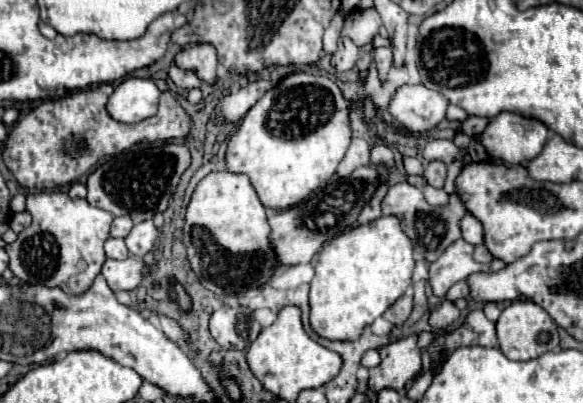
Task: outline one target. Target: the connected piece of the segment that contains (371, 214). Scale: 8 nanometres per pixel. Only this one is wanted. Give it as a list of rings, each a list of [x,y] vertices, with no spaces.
[[[381,184],[379,190],[377,190],[377,194],[375,194],[375,196],[365,204],[365,208],[361,210],[361,214],[359,214],[359,224],[369,224],[369,222],[373,222],[373,220],[377,220],[377,218],[381,216],[381,200],[383,200],[385,192],[387,192],[387,184]]]

